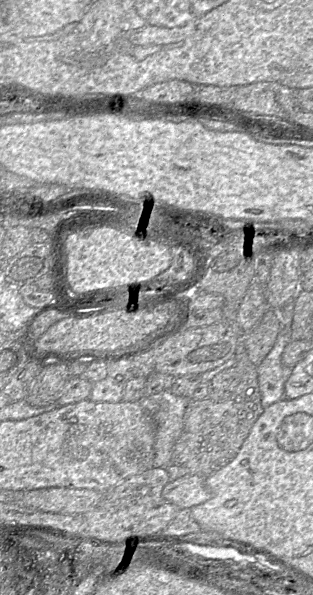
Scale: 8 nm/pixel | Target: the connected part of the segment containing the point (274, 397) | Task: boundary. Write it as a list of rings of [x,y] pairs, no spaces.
[[[281,330],[273,348],[257,366],[261,404],[264,409],[285,397],[284,387],[292,368],[282,363],[282,355],[290,341],[289,334]]]

